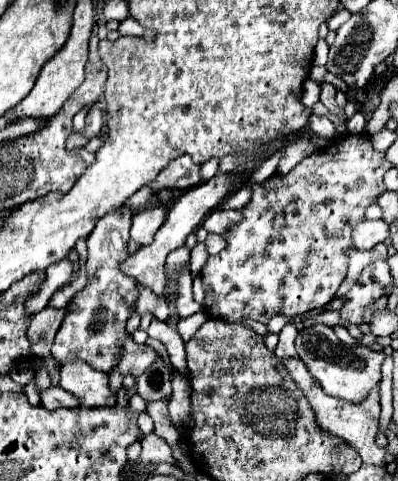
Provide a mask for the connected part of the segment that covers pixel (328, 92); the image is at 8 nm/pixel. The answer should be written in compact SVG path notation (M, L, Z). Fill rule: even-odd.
M322 83L322 93L320 93L320 101L326 105L326 109L328 111L332 111L332 113L336 113L340 119L344 119L346 121L346 117L344 117L344 113L342 111L338 111L336 109L336 103L334 103L334 97L336 97L336 87L334 85L330 85L330 83Z

